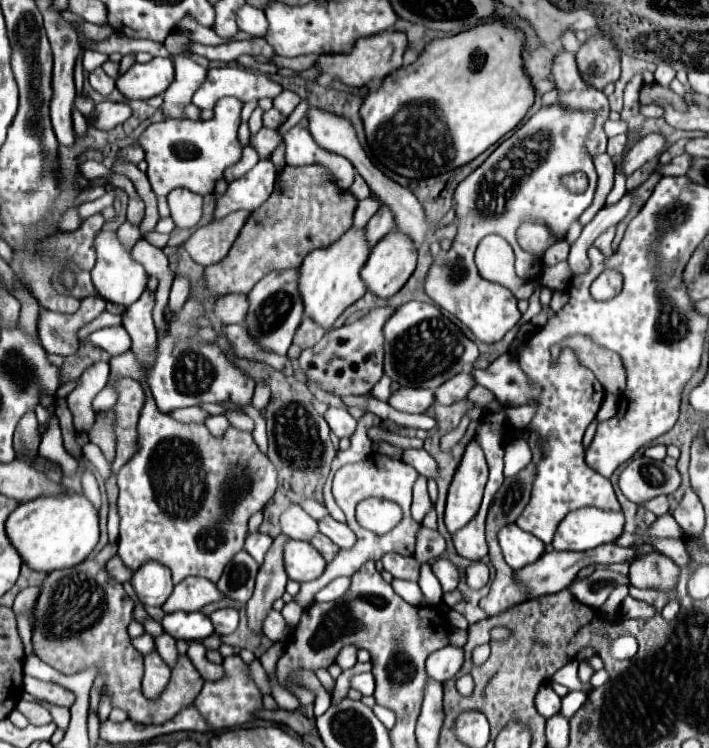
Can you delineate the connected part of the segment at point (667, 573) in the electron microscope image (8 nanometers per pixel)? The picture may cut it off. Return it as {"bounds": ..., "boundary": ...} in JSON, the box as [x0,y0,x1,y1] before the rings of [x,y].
{"bounds":[629,553,679,591],"boundary":[[[651,553],[641,557],[629,569],[631,585],[639,589],[655,589],[655,591],[673,591],[679,579],[679,567],[661,553]]]}

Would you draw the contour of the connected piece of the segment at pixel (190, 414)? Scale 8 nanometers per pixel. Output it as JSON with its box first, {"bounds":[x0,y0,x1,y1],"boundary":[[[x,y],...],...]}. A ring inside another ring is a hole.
{"bounds":[171,407,209,423],"boundary":[[[187,407],[187,409],[177,409],[175,413],[171,413],[171,417],[175,417],[181,423],[205,423],[209,413],[203,411],[201,407]]]}

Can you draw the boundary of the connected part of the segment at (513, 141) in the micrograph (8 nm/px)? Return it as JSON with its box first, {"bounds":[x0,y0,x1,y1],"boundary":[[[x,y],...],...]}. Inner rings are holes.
{"bounds":[425,103,597,343],"boundary":[[[559,103],[541,107],[525,125],[521,125],[509,139],[505,139],[481,167],[477,167],[457,185],[453,193],[457,237],[445,255],[437,255],[433,259],[425,279],[425,291],[439,307],[459,317],[475,333],[477,339],[495,343],[503,339],[503,335],[521,319],[515,295],[511,295],[507,287],[491,283],[479,275],[473,261],[479,241],[491,233],[507,237],[507,243],[515,251],[517,275],[521,279],[535,279],[541,275],[541,259],[519,247],[515,241],[515,231],[521,223],[533,219],[545,223],[553,241],[561,241],[565,239],[569,227],[579,219],[579,215],[593,203],[597,171],[593,167],[591,155],[587,153],[585,141],[595,125],[595,117],[595,111],[571,109]],[[573,171],[583,171],[589,177],[589,189],[581,195],[567,193],[567,189],[559,185],[559,177]],[[507,173],[525,175],[521,179],[513,179],[511,185],[507,185]]]}

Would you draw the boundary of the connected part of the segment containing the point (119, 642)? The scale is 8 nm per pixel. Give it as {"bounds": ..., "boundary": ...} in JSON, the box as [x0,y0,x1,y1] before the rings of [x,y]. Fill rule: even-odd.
{"bounds":[33,543,205,723],"boundary":[[[109,543],[93,559],[85,559],[75,567],[59,569],[47,575],[35,609],[33,649],[39,659],[65,675],[75,675],[99,663],[103,667],[101,673],[105,675],[105,685],[111,691],[113,707],[125,709],[129,713],[129,719],[137,723],[163,723],[169,721],[177,711],[193,703],[205,681],[201,679],[189,657],[181,655],[163,695],[157,701],[143,697],[143,655],[131,645],[131,637],[127,635],[127,625],[133,619],[135,603],[125,593],[123,585],[111,579],[105,569],[105,563],[115,553],[117,545]]]}

